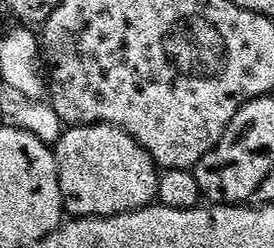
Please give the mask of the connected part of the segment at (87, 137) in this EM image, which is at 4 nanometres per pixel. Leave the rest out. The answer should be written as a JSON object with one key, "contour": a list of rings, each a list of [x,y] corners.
{"contour":[[[82,125],[69,127],[66,132],[57,147],[55,143],[55,154],[63,207],[70,216],[92,219],[128,215],[157,199],[158,168],[128,131],[112,125]]]}

